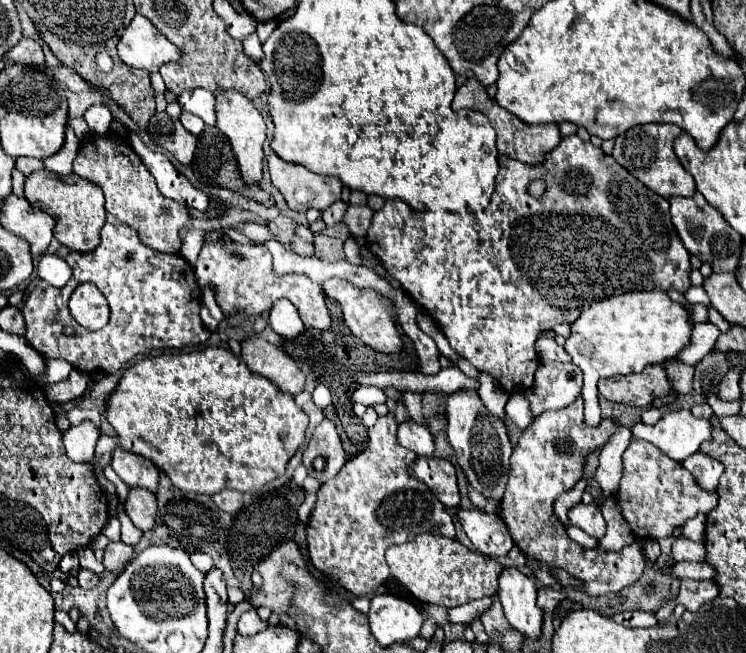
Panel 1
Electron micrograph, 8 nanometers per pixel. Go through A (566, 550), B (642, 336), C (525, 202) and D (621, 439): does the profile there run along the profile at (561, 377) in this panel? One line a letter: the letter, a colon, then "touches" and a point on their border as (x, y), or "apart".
A: touches (558, 409)
B: touches (582, 375)
C: touches (533, 377)
D: apart

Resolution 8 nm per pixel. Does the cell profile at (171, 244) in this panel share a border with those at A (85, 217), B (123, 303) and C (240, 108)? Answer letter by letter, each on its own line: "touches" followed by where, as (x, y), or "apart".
A: touches (100, 189)
B: touches (142, 240)
C: apart

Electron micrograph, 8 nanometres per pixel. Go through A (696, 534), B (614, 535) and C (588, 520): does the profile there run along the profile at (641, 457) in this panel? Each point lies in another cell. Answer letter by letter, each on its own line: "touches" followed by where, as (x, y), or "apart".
A: touches (693, 517)
B: touches (624, 518)
C: apart

